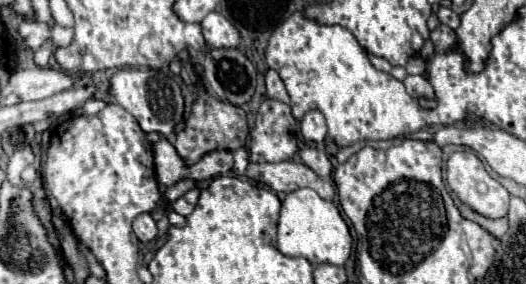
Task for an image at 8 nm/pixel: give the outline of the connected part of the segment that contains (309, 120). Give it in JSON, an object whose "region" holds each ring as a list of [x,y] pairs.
{"region":[[[311,110],[301,120],[301,134],[307,142],[323,142],[327,136],[327,124],[319,110]]]}

